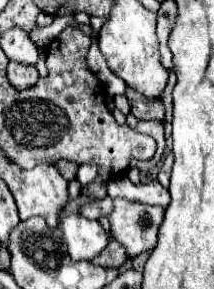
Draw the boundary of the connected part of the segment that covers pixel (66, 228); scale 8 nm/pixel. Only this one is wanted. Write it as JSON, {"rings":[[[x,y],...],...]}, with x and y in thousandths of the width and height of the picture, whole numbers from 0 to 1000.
{"rings":[[[369,740],[285,754],[276,796],[294,803],[294,837],[313,844],[341,900],[435,900],[509,844],[509,810],[472,789],[472,775]]]}

